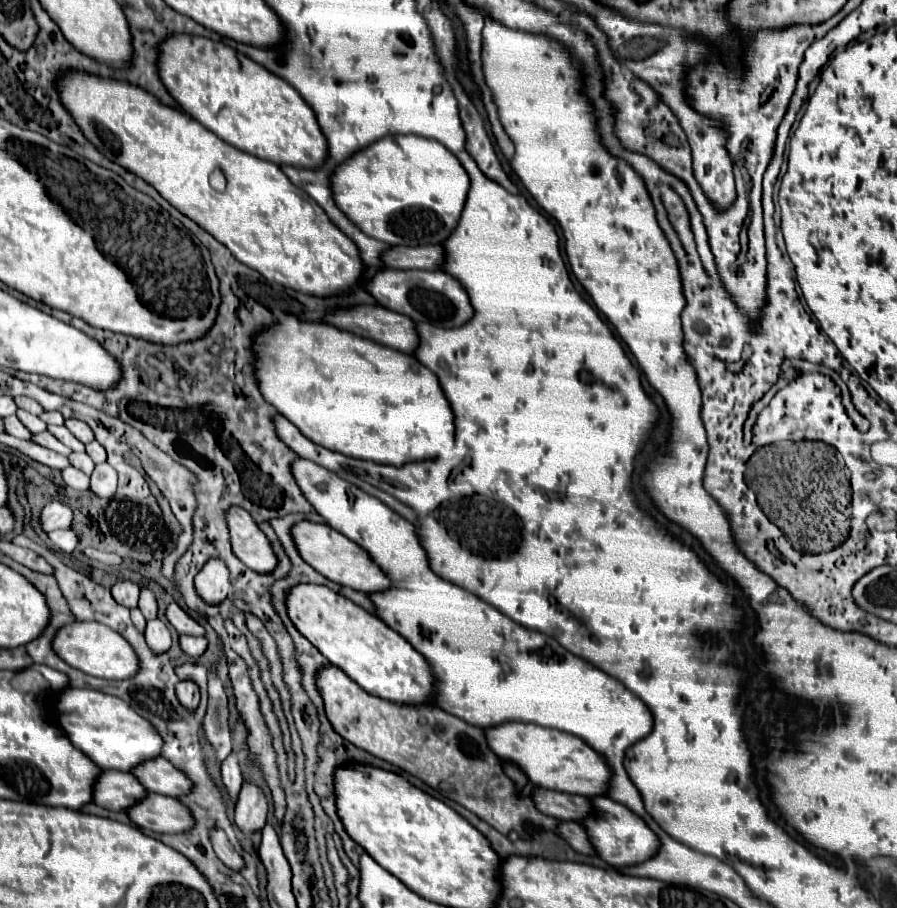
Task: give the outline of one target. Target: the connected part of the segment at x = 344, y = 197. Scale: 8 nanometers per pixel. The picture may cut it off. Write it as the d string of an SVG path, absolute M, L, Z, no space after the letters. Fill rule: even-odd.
M389 135L357 151L331 177L337 207L369 237L389 245L427 245L447 239L465 207L469 175L459 159L437 141Z

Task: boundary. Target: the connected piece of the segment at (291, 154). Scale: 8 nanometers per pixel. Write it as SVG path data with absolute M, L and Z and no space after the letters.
M197 35L169 37L161 45L159 75L187 115L245 153L301 169L319 169L329 157L327 139L303 97L287 81L221 41Z

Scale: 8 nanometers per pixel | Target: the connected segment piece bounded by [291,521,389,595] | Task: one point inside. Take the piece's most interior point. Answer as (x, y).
(326, 550)

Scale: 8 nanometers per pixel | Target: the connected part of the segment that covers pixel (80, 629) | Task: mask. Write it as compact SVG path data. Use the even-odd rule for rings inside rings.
M75 621L71 625L65 625L63 629L57 631L53 649L65 663L69 663L71 667L75 667L91 677L119 681L119 679L131 679L131 675L135 675L135 671L139 671L139 657L135 655L135 649L131 647L131 643L127 643L127 639L123 639L117 631L113 631L101 623Z

